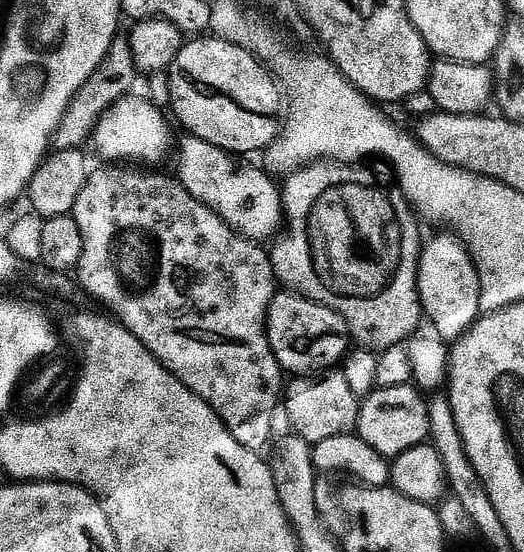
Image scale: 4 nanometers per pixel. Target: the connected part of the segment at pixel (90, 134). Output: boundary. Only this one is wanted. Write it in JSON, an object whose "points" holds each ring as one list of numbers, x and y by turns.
{"points":[[118,38,113,41,111,50,99,66,99,70,95,70,95,74,91,78,87,78,87,82,83,82,79,94,75,94,75,98,71,98,53,135,52,147,57,152,75,152,84,149,86,147,84,144,88,140,90,143,94,139,101,119,134,91,133,83,136,80,139,80,139,73,131,58,129,41,125,38]]}

